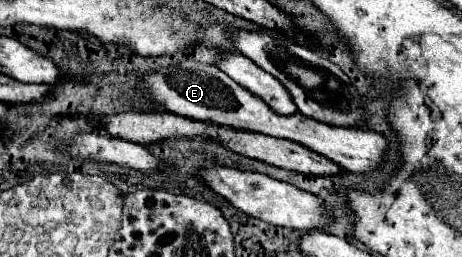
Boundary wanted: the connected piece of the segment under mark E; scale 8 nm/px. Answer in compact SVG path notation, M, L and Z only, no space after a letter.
M195 60L181 62L177 66L167 66L155 74L143 78L143 88L149 90L149 100L165 106L169 112L195 118L195 120L213 120L221 126L243 128L251 132L261 132L267 136L279 136L293 142L299 142L313 152L333 160L341 168L359 174L371 174L385 162L385 154L389 150L389 140L373 130L343 130L335 126L327 126L307 118L303 114L295 114L291 118L275 114L261 98L243 90L235 80L231 80L217 66L199 64Z

